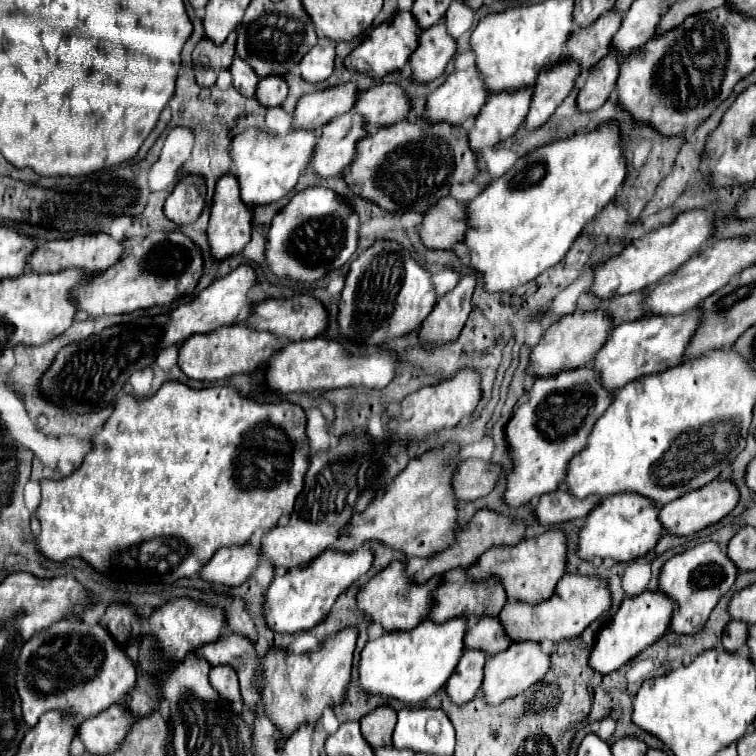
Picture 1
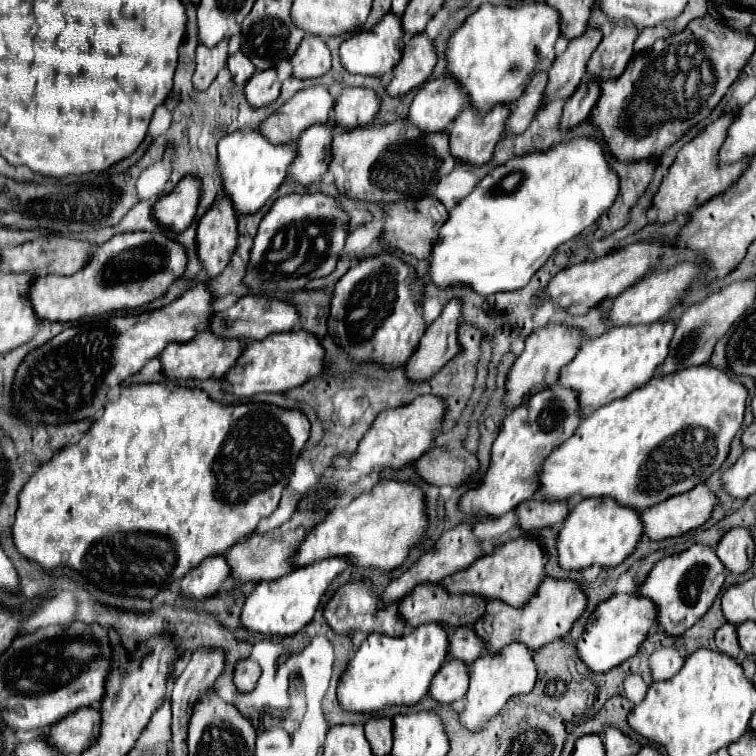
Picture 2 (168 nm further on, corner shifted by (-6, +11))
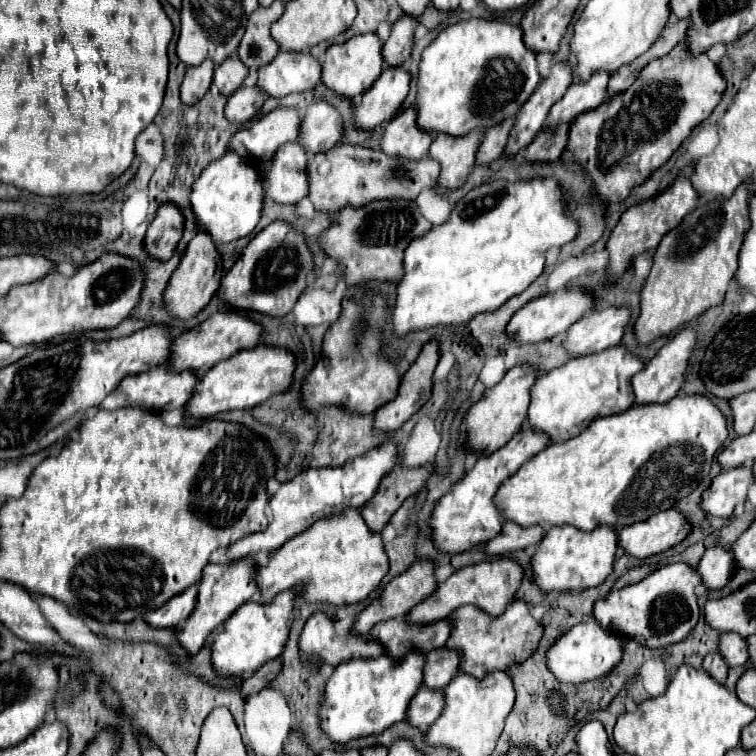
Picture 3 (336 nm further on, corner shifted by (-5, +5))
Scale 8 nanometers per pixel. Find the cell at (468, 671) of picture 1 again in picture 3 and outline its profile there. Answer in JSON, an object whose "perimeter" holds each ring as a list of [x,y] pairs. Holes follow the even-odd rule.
{"perimeter":[[[423,686],[411,700],[411,706],[407,710],[407,720],[409,720],[409,724],[413,724],[417,728],[429,728],[431,722],[435,722],[435,718],[439,718],[443,708],[445,708],[443,690]]]}

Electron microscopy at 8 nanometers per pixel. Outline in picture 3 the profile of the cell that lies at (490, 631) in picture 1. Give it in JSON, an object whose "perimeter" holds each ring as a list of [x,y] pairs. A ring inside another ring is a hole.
{"perimeter":[[[439,648],[431,650],[427,654],[425,662],[425,674],[423,674],[423,684],[429,688],[445,688],[447,682],[451,682],[461,668],[461,654],[449,648]]]}

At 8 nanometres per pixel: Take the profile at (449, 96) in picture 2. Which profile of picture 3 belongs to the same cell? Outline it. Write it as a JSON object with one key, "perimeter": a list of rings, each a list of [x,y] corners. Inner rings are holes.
{"perimeter":[[[411,106],[399,112],[385,128],[383,140],[379,148],[391,156],[405,156],[405,158],[425,158],[429,154],[429,146],[433,136],[427,130],[417,126],[417,108]]]}

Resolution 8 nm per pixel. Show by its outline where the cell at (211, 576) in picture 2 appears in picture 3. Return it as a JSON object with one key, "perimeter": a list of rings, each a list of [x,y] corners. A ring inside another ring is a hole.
{"perimeter":[[[189,586],[187,590],[183,590],[181,594],[177,594],[175,598],[171,598],[167,604],[163,604],[157,610],[151,610],[145,614],[145,622],[149,622],[151,626],[171,626],[171,628],[181,628],[185,624],[185,620],[193,614],[195,604],[197,604],[197,594],[199,594],[199,586]]]}

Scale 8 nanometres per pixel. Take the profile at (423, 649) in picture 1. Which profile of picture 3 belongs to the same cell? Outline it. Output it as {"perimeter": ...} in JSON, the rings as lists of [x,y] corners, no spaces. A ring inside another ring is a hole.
{"perimeter":[[[419,650],[407,652],[395,660],[387,654],[379,658],[355,658],[341,662],[325,686],[325,706],[321,710],[323,732],[335,742],[349,742],[351,738],[381,734],[391,724],[405,718],[411,698],[423,684],[423,660]]]}

